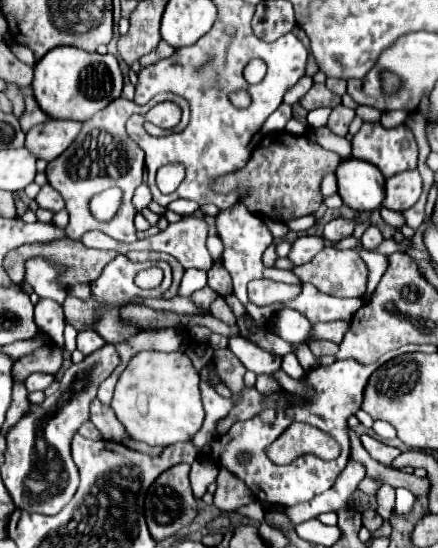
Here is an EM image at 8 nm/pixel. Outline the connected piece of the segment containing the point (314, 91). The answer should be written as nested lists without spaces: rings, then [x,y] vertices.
[[[315,83],[309,93],[299,101],[303,109],[307,111],[313,111],[317,107],[337,107],[341,103],[341,97],[337,97],[335,93],[331,93],[325,85],[321,83]]]

